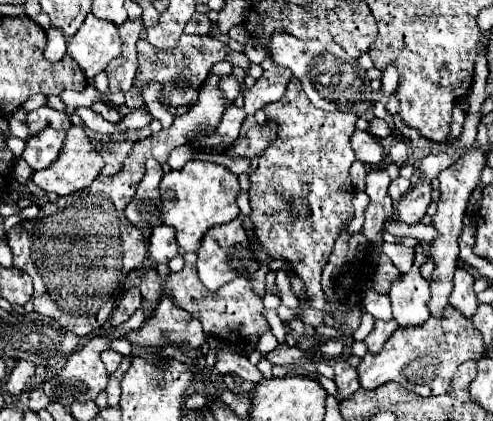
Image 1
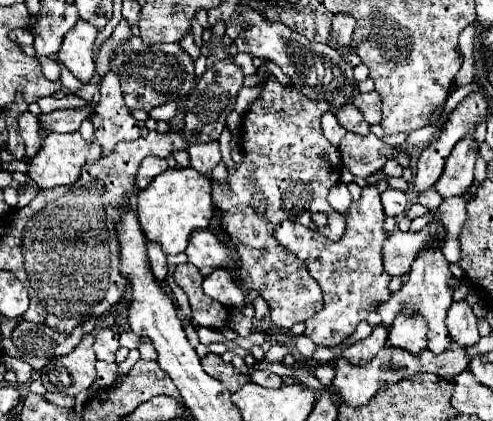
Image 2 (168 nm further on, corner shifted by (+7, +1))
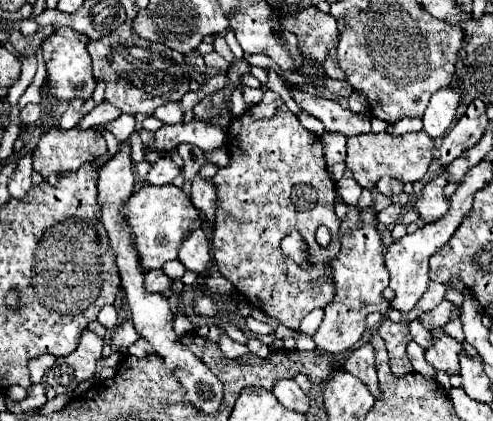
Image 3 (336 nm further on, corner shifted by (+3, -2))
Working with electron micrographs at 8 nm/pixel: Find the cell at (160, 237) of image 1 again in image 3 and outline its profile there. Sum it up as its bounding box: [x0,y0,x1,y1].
[145,269,171,293]

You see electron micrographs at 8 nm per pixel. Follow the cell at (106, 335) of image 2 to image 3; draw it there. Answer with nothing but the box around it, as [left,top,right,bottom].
[109,319,139,351]

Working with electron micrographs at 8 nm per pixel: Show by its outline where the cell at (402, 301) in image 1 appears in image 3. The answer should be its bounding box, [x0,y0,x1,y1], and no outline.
[407,341,437,379]

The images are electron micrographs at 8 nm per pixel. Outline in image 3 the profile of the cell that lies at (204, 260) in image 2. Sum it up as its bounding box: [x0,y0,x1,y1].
[177,229,211,273]

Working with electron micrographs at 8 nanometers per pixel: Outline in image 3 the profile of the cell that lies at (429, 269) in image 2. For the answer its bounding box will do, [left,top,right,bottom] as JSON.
[425,329,461,375]

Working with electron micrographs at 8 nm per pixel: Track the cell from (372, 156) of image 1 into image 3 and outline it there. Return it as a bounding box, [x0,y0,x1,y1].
[345,133,435,189]

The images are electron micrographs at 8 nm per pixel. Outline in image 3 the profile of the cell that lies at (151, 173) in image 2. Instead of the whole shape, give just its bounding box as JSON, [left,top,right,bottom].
[147,157,181,185]

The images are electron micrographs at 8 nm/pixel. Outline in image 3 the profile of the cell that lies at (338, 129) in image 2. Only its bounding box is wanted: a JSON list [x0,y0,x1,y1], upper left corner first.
[321,133,345,165]

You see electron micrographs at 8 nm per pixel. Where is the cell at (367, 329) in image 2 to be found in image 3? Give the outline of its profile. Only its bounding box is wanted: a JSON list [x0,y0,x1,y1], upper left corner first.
[409,319,433,350]

